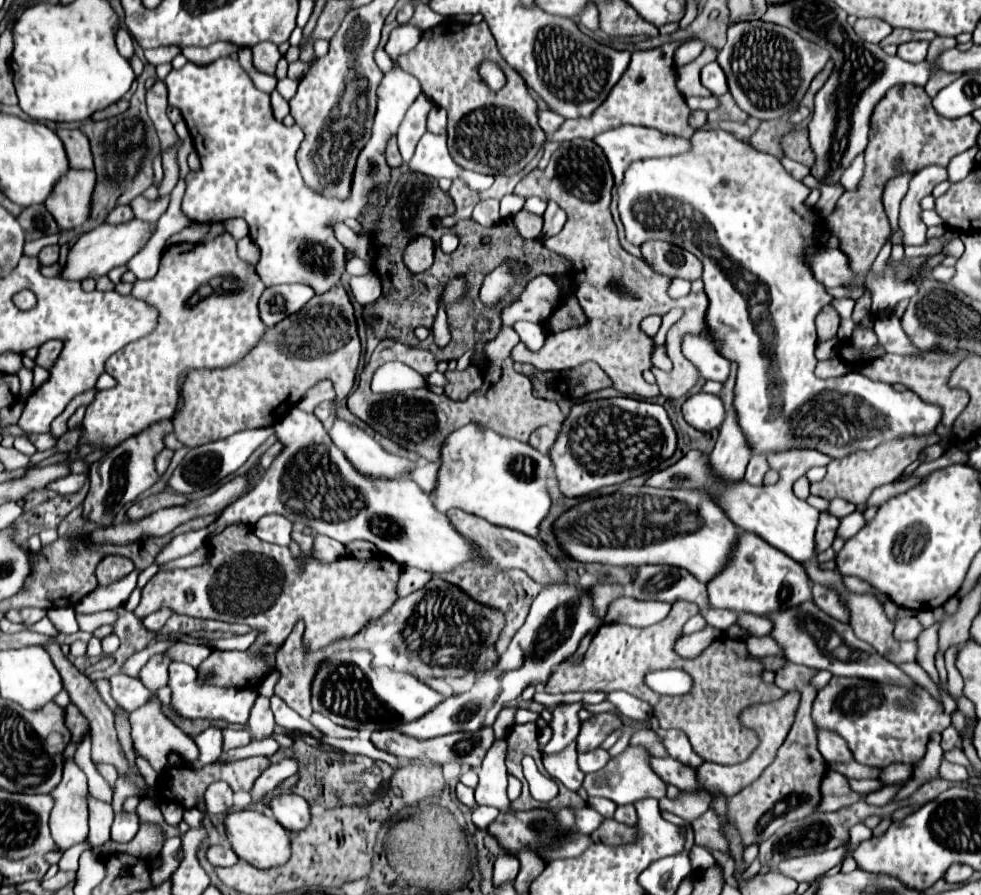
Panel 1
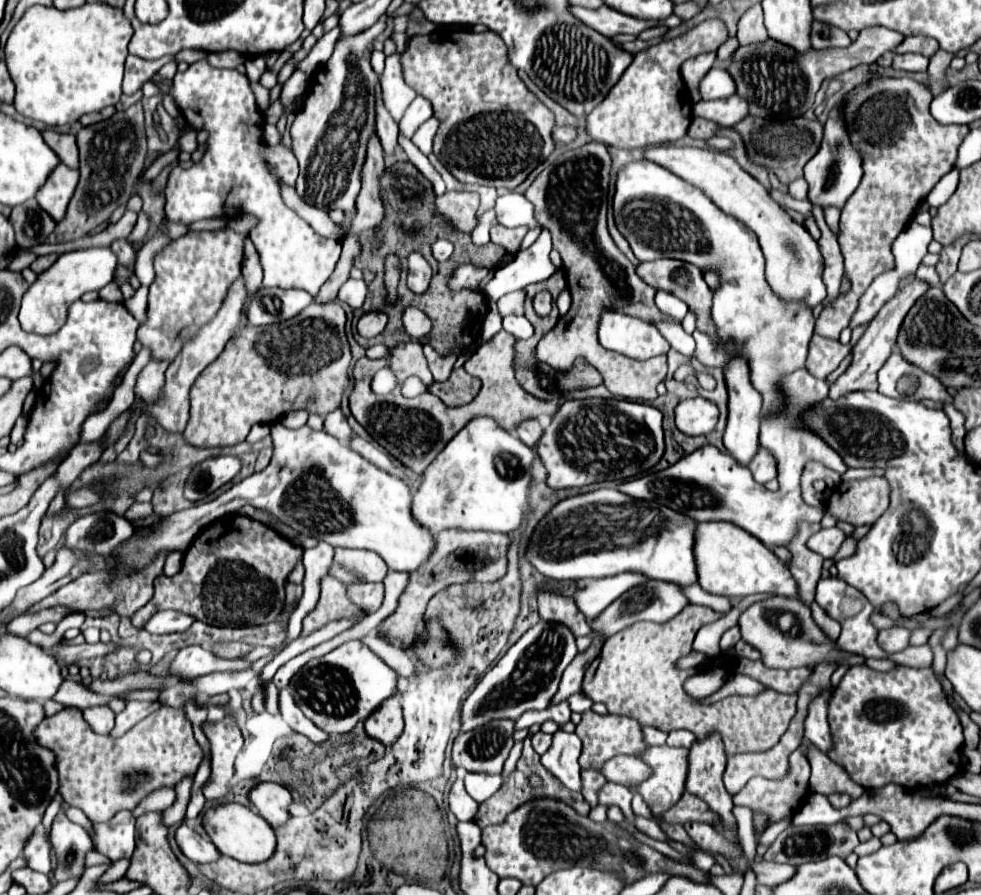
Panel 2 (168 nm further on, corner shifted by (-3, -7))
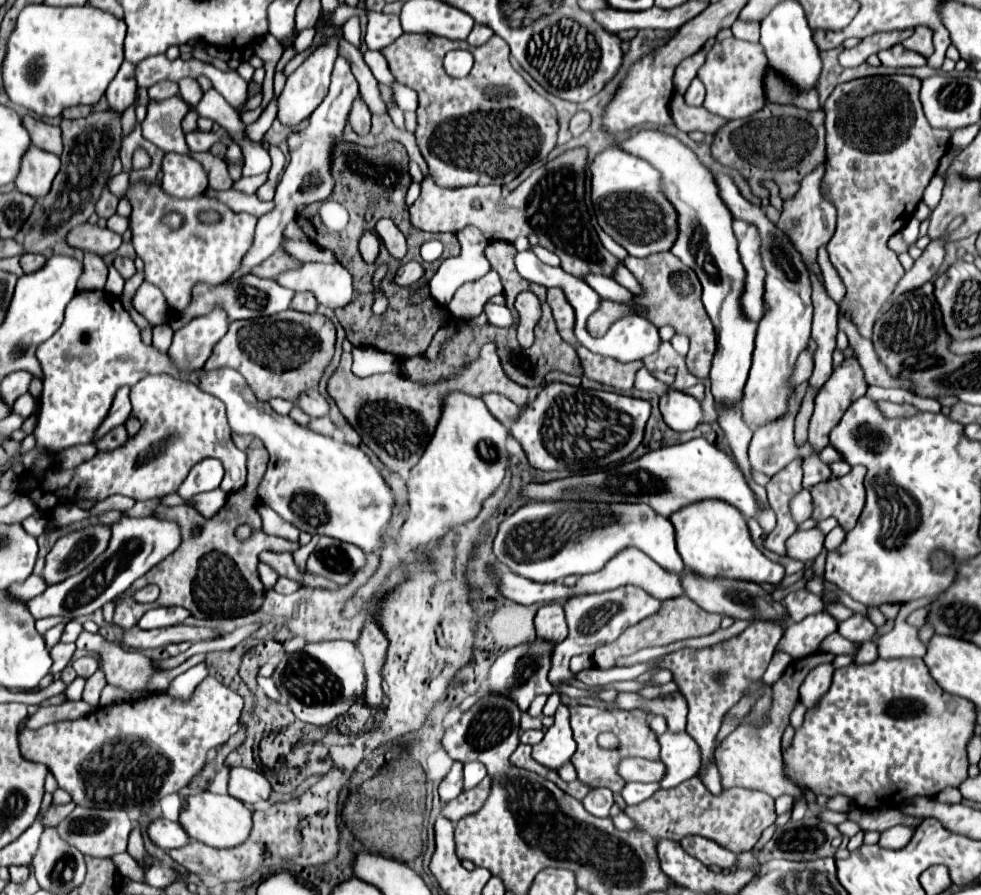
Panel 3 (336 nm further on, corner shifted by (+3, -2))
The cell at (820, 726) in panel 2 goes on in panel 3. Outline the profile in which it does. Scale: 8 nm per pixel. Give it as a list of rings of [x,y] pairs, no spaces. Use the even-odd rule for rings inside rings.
[[[820,664],[808,674],[804,684],[800,686],[800,700],[806,704],[806,708],[812,708],[822,698],[822,694],[830,688],[832,676],[834,676],[832,664]]]

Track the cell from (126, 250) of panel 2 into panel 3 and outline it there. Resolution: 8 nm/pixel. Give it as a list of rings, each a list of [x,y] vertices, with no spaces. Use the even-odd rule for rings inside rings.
[[[116,256],[116,260],[114,260],[114,268],[120,272],[120,276],[122,276],[124,280],[128,280],[128,278],[136,272],[134,262],[132,262],[130,258],[118,258],[118,256]]]

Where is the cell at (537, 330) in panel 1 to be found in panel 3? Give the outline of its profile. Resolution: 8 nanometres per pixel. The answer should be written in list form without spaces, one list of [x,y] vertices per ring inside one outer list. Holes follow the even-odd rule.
[[[486,302],[486,304],[484,304],[484,314],[486,314],[488,322],[494,324],[494,326],[504,326],[504,328],[508,328],[508,326],[512,324],[512,314],[510,314],[510,310],[508,310],[504,304]]]

